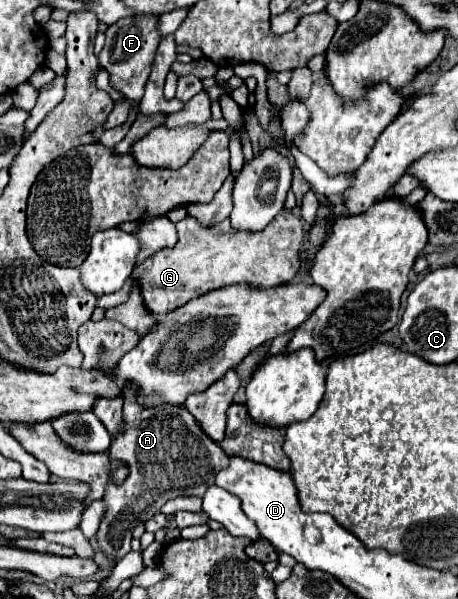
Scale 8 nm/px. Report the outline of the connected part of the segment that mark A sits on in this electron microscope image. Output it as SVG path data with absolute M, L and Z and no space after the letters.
M134 394L124 400L126 432L114 436L108 454L128 464L128 478L122 484L106 488L108 512L98 530L98 548L112 558L122 558L130 552L132 530L138 522L152 518L168 500L178 496L202 498L208 486L214 486L216 474L228 466L228 456L212 442L196 424L194 416L182 406L138 408Z

